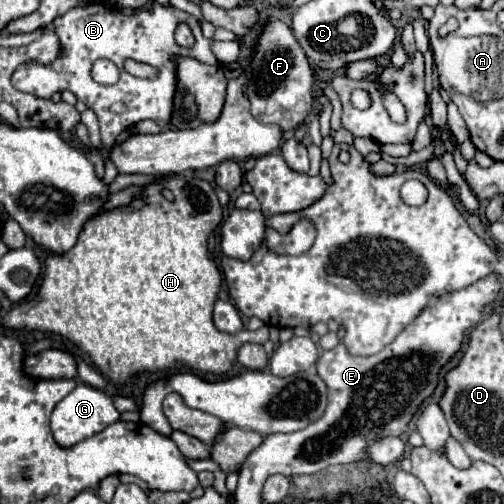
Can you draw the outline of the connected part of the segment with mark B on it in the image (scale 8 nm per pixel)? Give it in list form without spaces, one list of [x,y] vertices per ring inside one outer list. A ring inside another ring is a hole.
[[[92,2],[86,6],[76,6],[66,14],[54,20],[54,32],[60,38],[60,54],[52,64],[40,64],[30,60],[16,68],[12,74],[12,84],[16,90],[34,94],[38,98],[50,98],[54,92],[70,90],[82,100],[100,122],[102,144],[110,148],[120,132],[138,124],[140,120],[154,120],[160,126],[170,122],[172,114],[172,92],[176,90],[176,76],[172,76],[172,52],[180,56],[192,56],[204,64],[216,64],[216,56],[212,54],[212,40],[202,36],[198,20],[174,6],[160,6],[158,2],[148,4],[146,8],[134,10],[132,14],[124,14],[116,8]],[[184,22],[190,26],[194,34],[194,46],[184,48],[174,40],[176,26]],[[98,58],[112,60],[120,70],[120,80],[112,86],[102,86],[92,78],[92,64]],[[132,58],[136,62],[144,62],[152,68],[158,68],[156,78],[136,78],[124,70],[124,62]]]

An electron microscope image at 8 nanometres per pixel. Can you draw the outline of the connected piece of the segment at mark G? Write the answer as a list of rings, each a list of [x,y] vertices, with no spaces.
[[[80,382],[66,398],[62,398],[56,404],[56,408],[54,408],[52,416],[50,416],[50,430],[52,430],[52,436],[54,436],[58,446],[70,448],[70,446],[82,442],[82,440],[102,432],[104,428],[108,428],[116,420],[120,420],[120,412],[114,408],[112,398],[106,396],[102,390]]]

